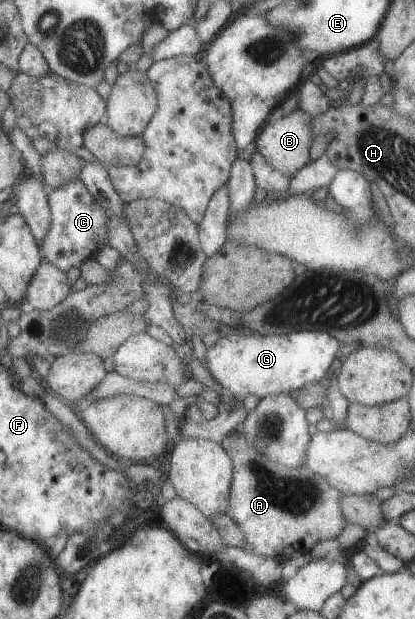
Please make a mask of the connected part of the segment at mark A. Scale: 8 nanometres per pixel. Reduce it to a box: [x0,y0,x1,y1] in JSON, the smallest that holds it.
[222,428,349,564]

